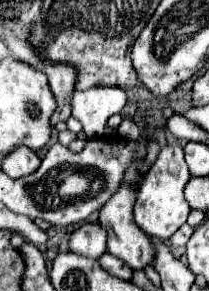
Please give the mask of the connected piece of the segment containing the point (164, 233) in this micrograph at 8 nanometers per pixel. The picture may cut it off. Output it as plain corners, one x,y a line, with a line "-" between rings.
178,143
162,147
158,159
148,169
148,175
144,177
144,181
140,183
138,199
134,205
136,225
154,239
160,239
160,241
170,239
186,223
188,213
192,211
188,201
184,199
184,187
188,179
190,179
190,171
184,161
184,149

